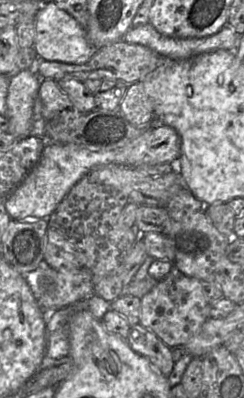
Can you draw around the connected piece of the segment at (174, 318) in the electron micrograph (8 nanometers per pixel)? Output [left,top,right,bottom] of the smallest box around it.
[139,266,210,348]

